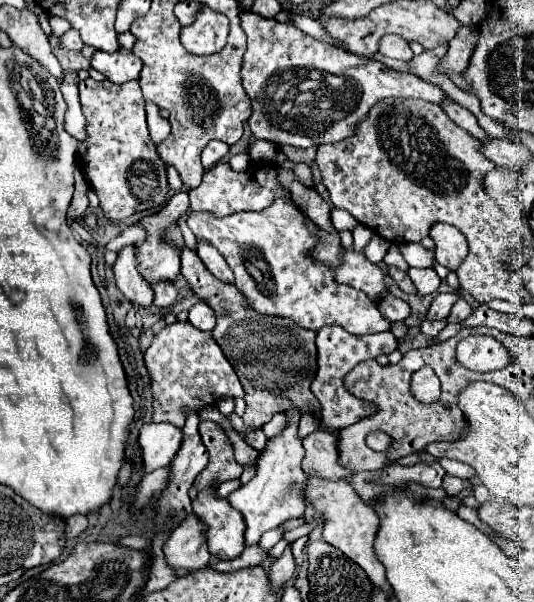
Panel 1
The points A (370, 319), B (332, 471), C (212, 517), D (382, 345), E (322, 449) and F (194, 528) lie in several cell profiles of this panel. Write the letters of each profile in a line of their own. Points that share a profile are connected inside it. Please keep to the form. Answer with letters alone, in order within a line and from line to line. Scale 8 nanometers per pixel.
A
B E
C
D
F

